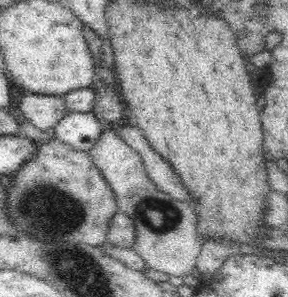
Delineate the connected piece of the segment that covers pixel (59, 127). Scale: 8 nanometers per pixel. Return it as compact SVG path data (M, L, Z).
M69 112L53 126L55 138L75 150L91 150L104 130L100 120L90 112Z

